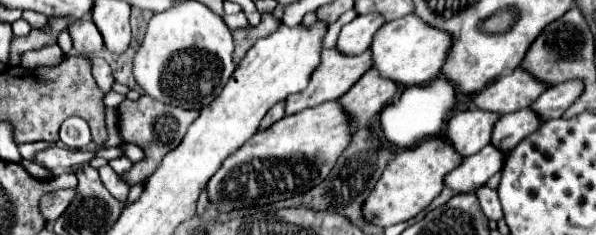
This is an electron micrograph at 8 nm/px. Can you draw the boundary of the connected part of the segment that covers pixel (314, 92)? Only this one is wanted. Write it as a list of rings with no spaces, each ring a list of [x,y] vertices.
[[[324,49],[322,51],[322,61],[314,69],[308,87],[304,91],[300,91],[300,93],[288,95],[288,99],[286,99],[286,115],[294,115],[294,113],[300,113],[302,109],[316,107],[320,103],[342,97],[370,67],[372,67],[372,57],[370,57],[368,51],[364,51],[362,55],[356,55],[356,57],[348,57],[348,55],[340,55],[340,51],[336,51],[336,49]]]

